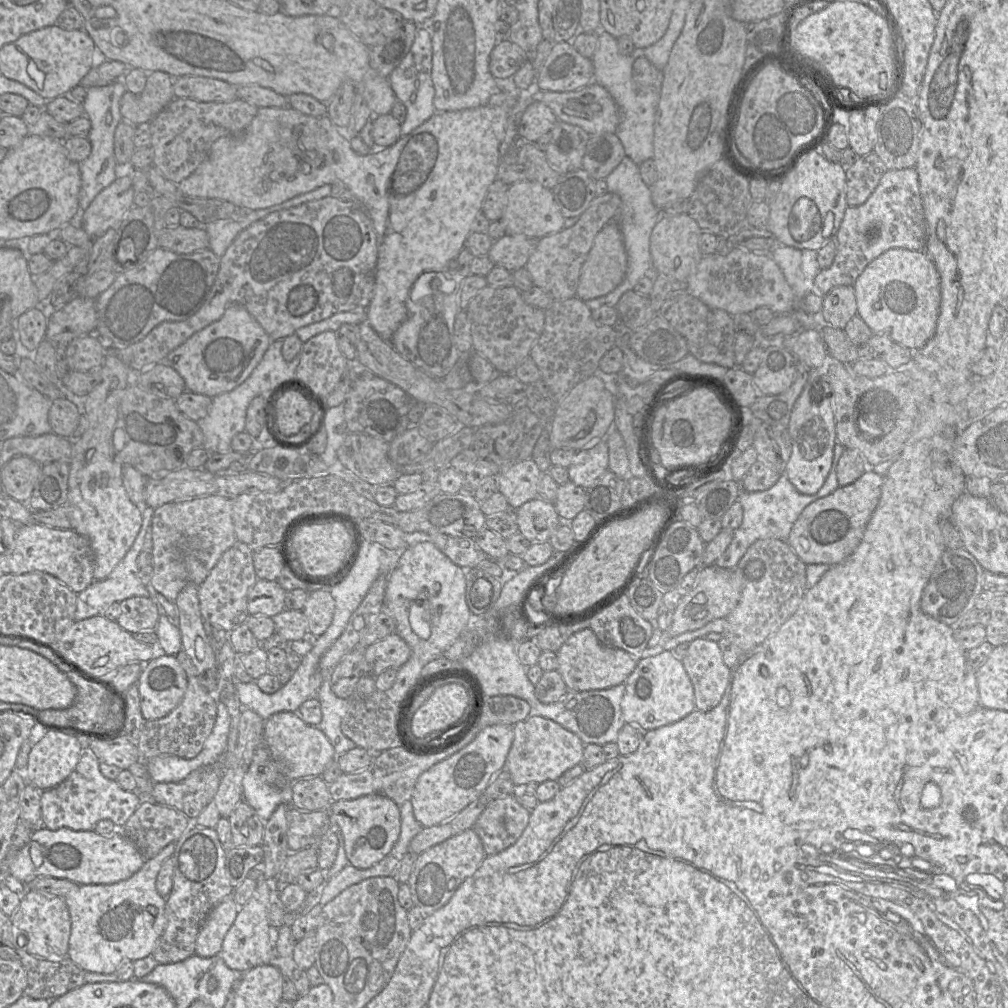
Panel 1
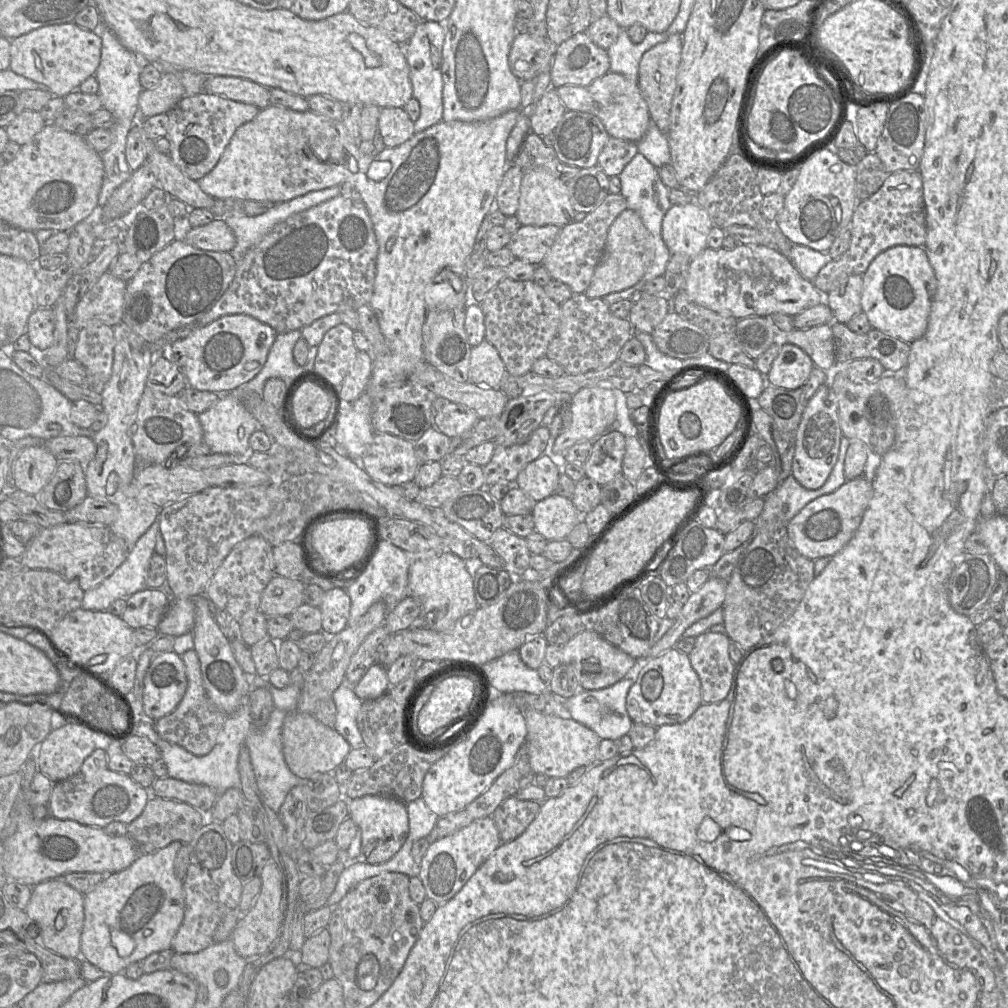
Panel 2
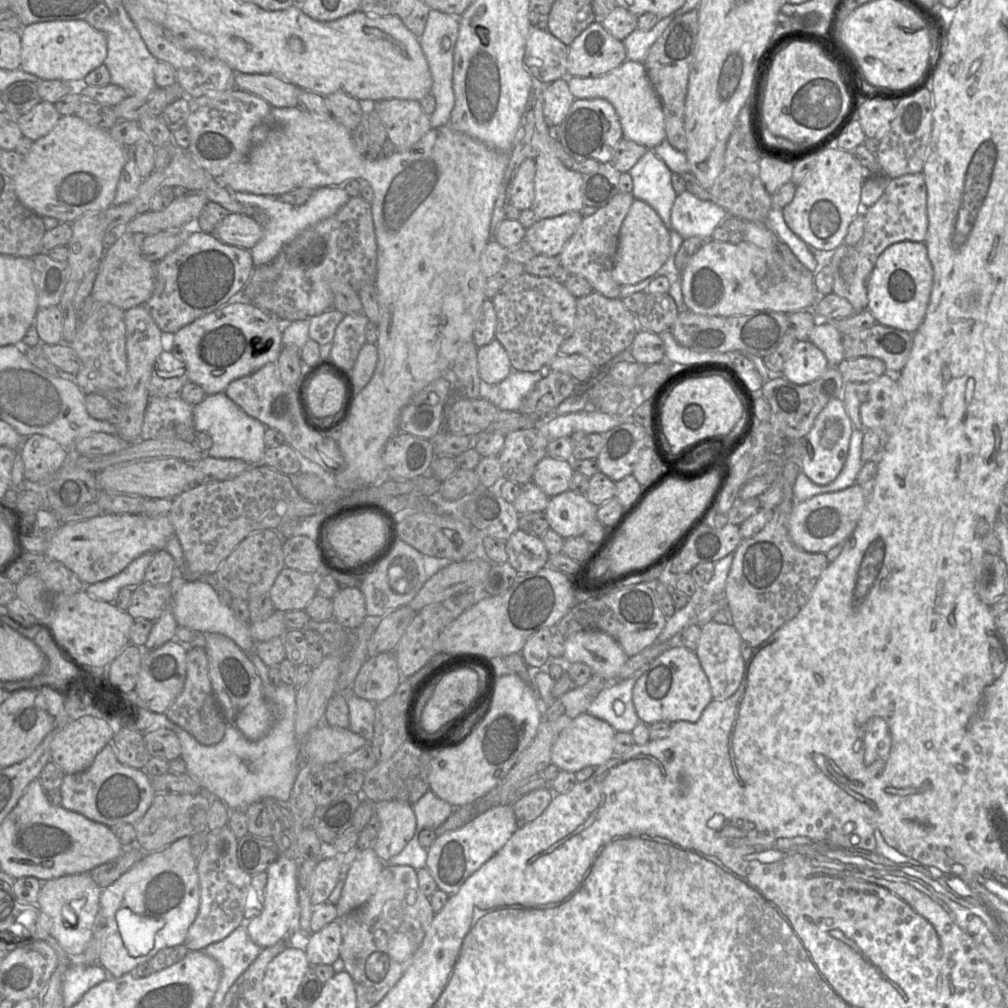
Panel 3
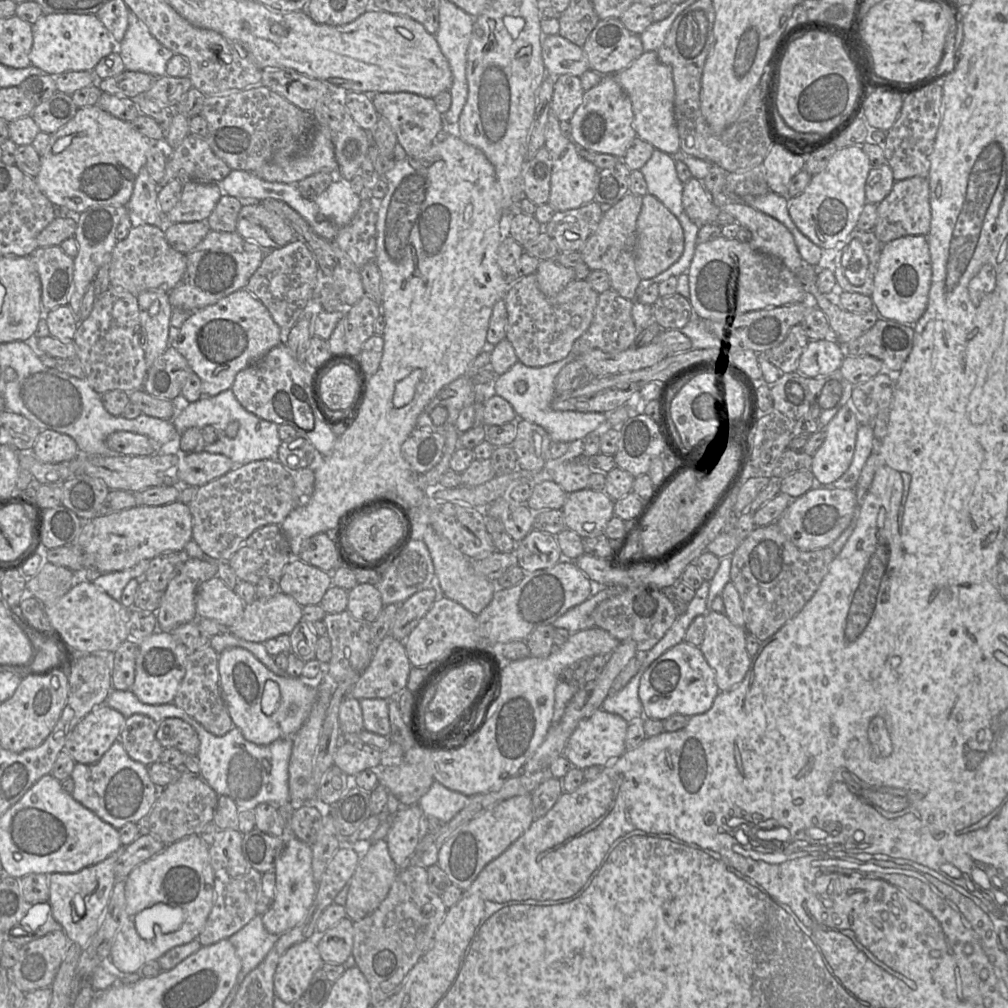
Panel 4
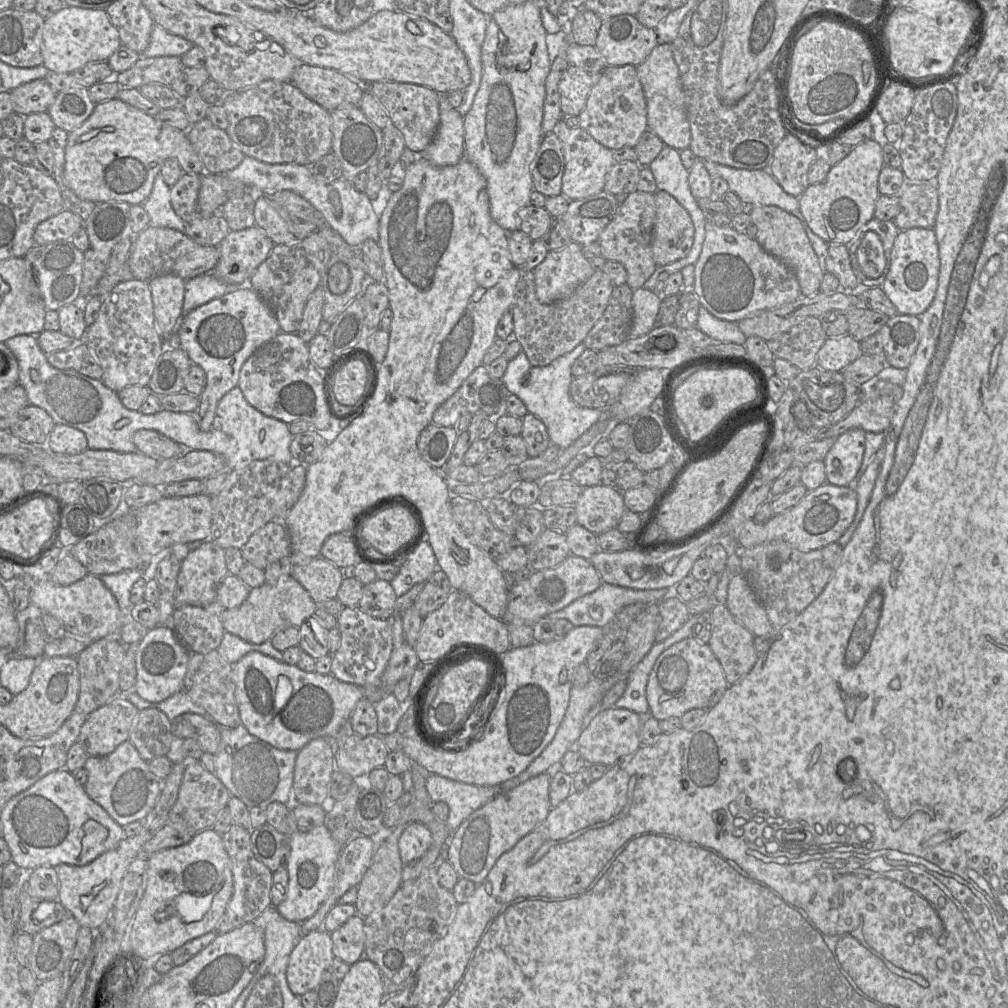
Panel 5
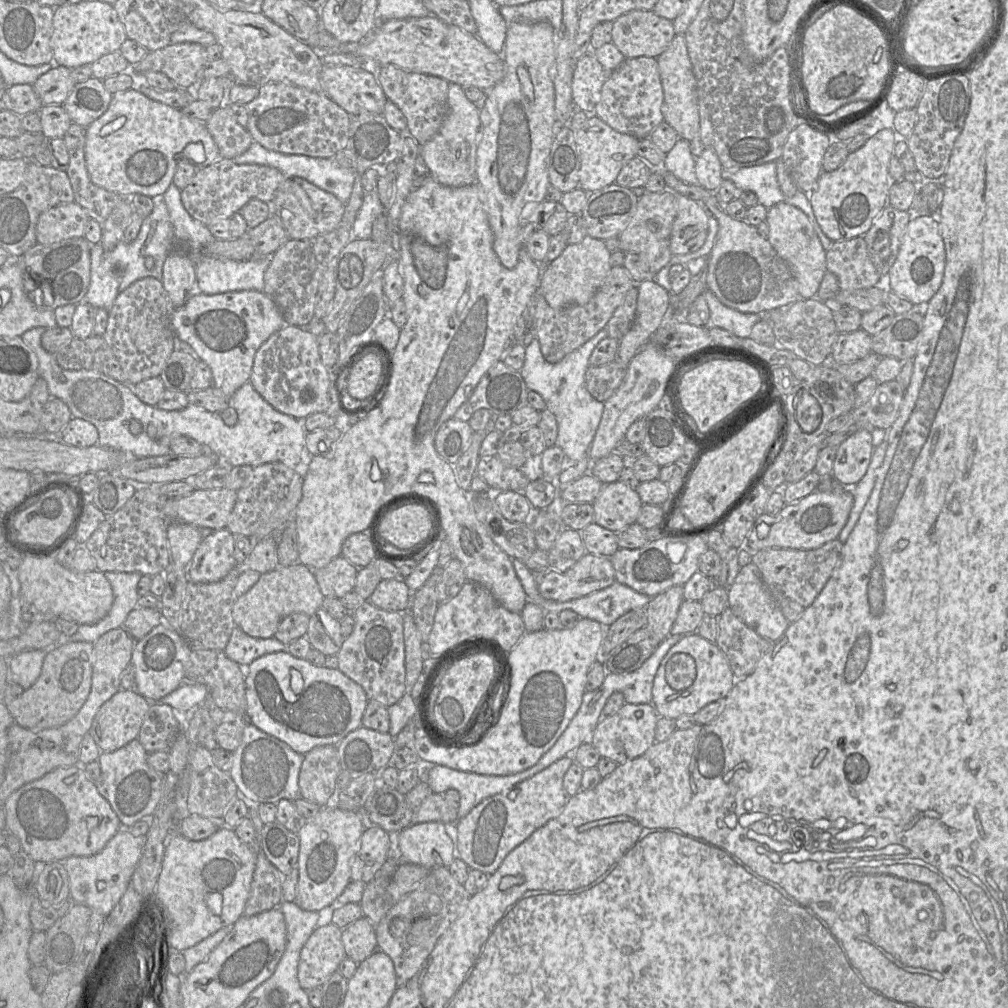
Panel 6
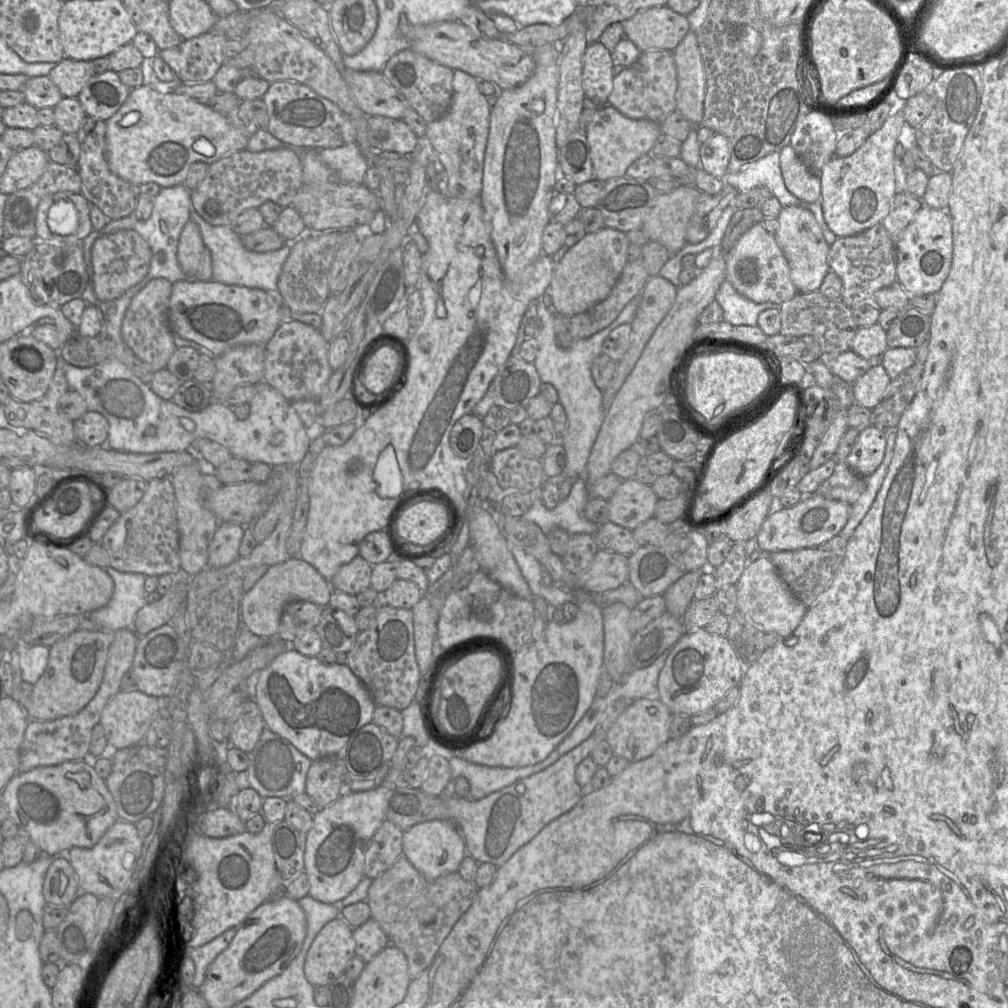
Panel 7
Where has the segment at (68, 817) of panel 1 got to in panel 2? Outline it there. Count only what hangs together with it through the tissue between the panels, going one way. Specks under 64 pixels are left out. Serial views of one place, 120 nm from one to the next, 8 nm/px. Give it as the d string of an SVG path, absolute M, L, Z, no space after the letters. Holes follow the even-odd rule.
M98 748L75 775L54 783L49 800L50 816L99 828L105 828L113 821L128 825L143 812L150 797L150 790L133 781L129 774L110 770L107 752Z

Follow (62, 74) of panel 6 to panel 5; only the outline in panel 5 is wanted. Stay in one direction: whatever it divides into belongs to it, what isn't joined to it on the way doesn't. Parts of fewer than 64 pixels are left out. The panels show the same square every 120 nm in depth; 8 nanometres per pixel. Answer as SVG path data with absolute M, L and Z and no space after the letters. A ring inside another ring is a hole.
M37 79L10 91L14 113L26 116L44 112L53 104L57 92L46 79Z

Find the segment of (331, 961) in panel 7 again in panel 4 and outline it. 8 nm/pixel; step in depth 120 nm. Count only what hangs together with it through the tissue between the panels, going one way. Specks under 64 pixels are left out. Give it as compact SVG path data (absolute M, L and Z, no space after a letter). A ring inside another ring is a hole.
M315 939L290 947L279 959L274 974L275 996L291 1004L306 991L314 973L324 964Z

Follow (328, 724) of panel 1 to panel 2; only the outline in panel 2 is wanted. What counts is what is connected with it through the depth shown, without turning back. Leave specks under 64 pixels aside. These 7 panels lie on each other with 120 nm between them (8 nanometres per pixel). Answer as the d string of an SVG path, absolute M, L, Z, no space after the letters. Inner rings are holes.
M342 683L331 698L337 711L334 729L348 741L351 749L366 747L356 722L363 701L354 693L353 687Z

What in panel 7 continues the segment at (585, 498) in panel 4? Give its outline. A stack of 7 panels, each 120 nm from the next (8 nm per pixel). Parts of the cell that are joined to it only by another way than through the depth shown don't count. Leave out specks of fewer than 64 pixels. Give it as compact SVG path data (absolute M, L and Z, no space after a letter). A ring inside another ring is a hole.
M632 477L623 480L608 501L608 521L634 530L654 517L659 498L651 485L643 484Z

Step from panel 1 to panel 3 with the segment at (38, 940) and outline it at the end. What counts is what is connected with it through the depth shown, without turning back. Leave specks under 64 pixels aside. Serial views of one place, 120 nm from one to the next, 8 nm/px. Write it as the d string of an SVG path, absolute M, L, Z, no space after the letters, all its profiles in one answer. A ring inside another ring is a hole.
M89 873L64 875L42 882L37 903L41 912L51 919L50 935L70 957L81 956L93 935L102 888ZM77 900L84 900L84 905L80 907Z

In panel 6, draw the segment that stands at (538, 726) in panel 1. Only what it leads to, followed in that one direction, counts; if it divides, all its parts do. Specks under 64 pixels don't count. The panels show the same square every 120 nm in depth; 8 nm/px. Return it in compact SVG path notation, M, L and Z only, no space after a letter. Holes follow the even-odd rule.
M625 703L617 713L599 721L590 742L602 758L611 759L618 765L626 763L643 755L655 743L655 730L659 717L653 704Z

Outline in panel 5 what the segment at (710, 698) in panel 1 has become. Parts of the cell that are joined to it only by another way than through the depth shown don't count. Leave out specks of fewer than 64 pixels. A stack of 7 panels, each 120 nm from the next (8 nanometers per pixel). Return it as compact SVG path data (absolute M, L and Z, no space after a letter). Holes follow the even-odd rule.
M715 604L710 611L712 617L709 647L719 660L729 685L744 677L757 662L758 655L754 648L754 635L741 624L725 604Z

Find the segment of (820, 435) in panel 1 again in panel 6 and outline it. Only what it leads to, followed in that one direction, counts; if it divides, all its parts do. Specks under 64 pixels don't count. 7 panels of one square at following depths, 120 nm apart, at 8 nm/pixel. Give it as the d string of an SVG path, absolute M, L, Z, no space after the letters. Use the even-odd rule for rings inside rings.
M860 429L840 444L832 469L832 478L853 488L866 474L874 446L870 430Z

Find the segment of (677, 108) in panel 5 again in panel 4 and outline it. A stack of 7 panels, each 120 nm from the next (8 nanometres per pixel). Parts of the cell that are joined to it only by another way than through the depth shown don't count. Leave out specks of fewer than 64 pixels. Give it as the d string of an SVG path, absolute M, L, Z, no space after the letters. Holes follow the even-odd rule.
M648 51L640 55L627 68L612 75L631 101L634 114L633 128L636 135L649 142L655 149L667 154L674 155L678 152L680 150L680 138L674 116L675 89L671 68L659 61L656 51Z

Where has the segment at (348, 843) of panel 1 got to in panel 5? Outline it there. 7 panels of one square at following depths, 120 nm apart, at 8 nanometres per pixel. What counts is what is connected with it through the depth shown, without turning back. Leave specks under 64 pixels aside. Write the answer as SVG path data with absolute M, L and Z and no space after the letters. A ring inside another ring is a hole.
M420 822L409 824L402 832L398 841L403 864L409 864L420 858L431 844L432 834L424 824Z

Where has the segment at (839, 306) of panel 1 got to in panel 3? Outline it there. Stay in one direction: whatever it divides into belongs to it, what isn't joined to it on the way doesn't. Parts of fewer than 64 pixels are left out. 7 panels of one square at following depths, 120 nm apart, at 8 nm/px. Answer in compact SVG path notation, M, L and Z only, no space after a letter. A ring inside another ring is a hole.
M842 245L833 252L830 262L834 276L833 293L847 299L856 312L867 309L867 284L874 263L867 257L861 255L856 247Z

